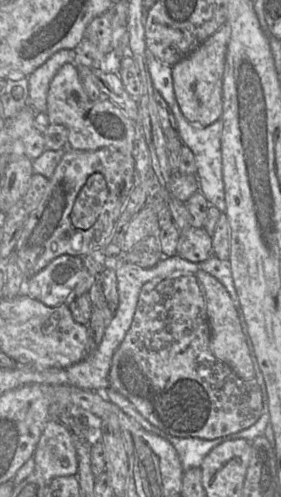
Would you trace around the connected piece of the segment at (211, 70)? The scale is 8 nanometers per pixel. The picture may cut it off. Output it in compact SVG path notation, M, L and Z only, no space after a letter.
M224 23L195 50L172 66L173 88L185 119L197 126L208 126L221 119L223 78L231 28Z

